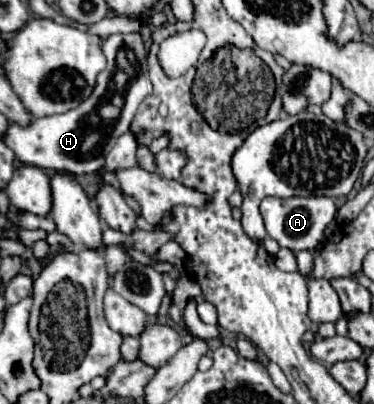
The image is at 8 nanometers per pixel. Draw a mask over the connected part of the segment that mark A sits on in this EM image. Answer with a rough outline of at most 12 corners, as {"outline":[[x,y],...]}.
{"outline":[[327,196],[265,198],[267,234],[317,250],[337,206]]}

